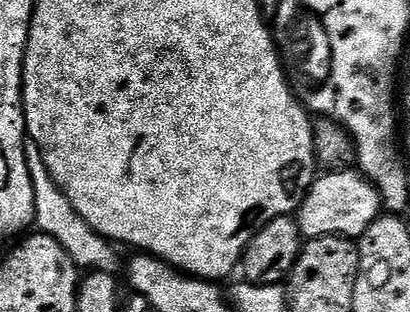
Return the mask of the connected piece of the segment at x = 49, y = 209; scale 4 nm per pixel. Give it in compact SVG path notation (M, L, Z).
M31 140L25 143L25 155L29 171L33 177L33 187L35 188L35 226L40 233L51 236L59 240L59 244L71 256L71 260L76 262L78 267L85 268L93 262L92 269L97 272L117 272L122 269L123 262L117 259L114 243L110 239L104 238L96 230L75 212L71 200L55 184L55 180L47 172L47 164L43 164L43 156L39 152L37 145Z

